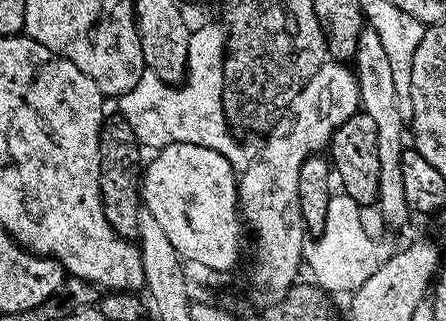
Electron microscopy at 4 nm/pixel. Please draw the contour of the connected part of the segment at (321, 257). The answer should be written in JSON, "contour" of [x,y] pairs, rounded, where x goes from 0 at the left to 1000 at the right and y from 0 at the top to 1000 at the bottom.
{"contour":[[[771,595],[744,604],[733,639],[726,720],[711,741],[693,738],[679,754],[679,813],[695,838],[704,885],[722,910],[785,919],[836,863],[865,813],[879,807],[890,779],[881,741],[850,735],[843,751],[823,726],[814,701],[809,642]]]}

